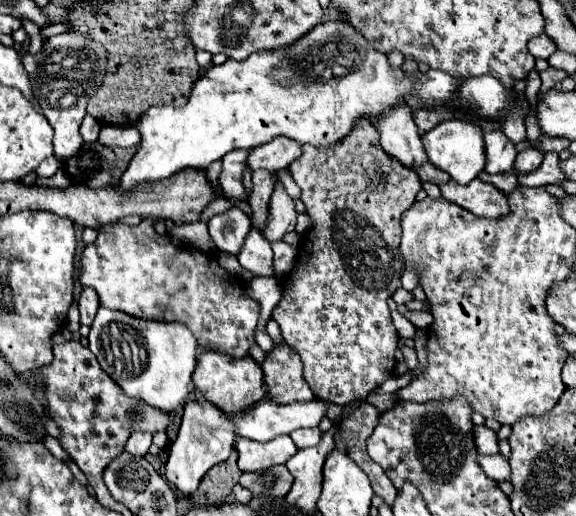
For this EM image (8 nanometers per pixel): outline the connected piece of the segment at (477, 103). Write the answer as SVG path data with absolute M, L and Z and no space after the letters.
M330 20L314 26L308 34L304 34L304 38L300 38L300 42L294 42L282 50L260 50L240 62L228 58L220 66L208 66L204 76L196 80L196 86L190 92L190 100L182 108L150 108L136 124L136 130L142 136L140 148L130 160L120 180L120 188L130 190L140 182L164 180L184 168L204 170L232 150L248 150L266 144L276 136L288 136L300 144L312 144L316 148L334 146L334 142L340 142L350 134L358 120L374 120L378 116L390 114L398 106L408 104L410 94L418 98L422 108L430 110L446 106L454 112L468 114L486 122L504 124L516 108L522 108L524 118L530 114L530 102L526 102L526 96L502 86L492 76L456 78L442 70L428 70L424 74L416 72L408 76L400 68L392 68L384 54L372 50L370 42L350 22Z

